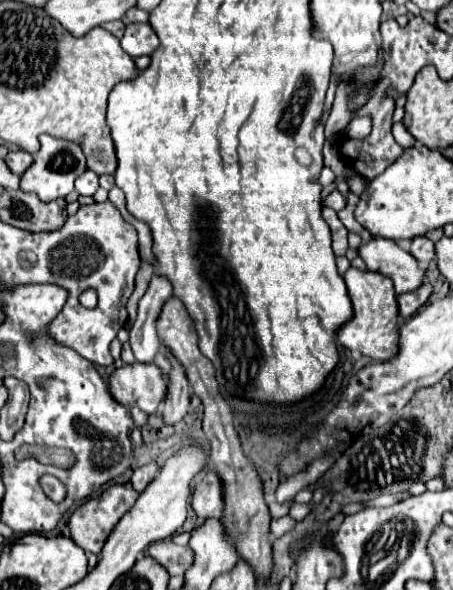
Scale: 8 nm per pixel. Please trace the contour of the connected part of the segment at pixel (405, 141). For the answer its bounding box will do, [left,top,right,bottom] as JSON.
[394,122,416,148]

